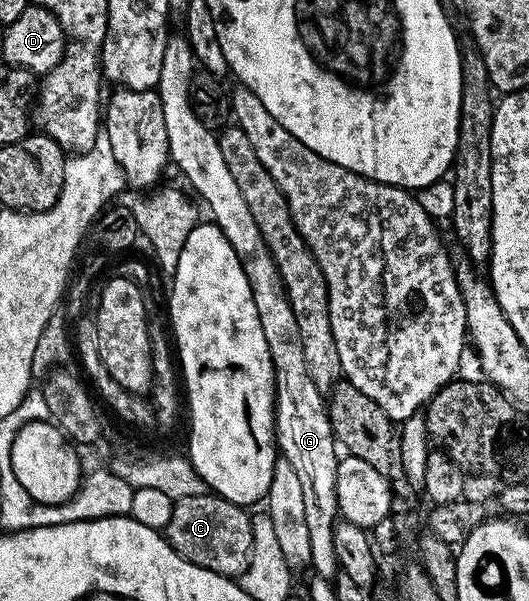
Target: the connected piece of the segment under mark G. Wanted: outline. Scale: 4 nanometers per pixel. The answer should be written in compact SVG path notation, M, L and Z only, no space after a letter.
M171 35L164 46L164 66L160 66L160 78L156 89L164 110L164 130L168 130L170 160L178 163L178 168L186 175L187 182L198 191L199 198L210 207L210 212L214 215L211 216L213 223L217 224L224 238L228 238L232 250L236 250L236 258L240 258L240 266L244 266L244 278L248 278L248 286L252 286L252 302L256 302L256 314L260 314L260 326L264 326L264 342L268 342L268 354L272 358L274 367L276 444L284 459L296 470L304 493L304 515L308 525L308 539L312 542L309 567L315 568L318 571L315 573L319 577L334 578L340 572L333 545L333 528L340 516L336 498L336 474L340 452L336 447L334 431L330 425L330 415L326 413L327 401L324 399L324 394L312 382L312 378L308 378L300 326L296 326L296 314L292 314L290 299L286 297L286 289L282 287L282 279L278 276L272 254L256 226L256 218L252 218L252 210L248 210L248 202L244 202L244 194L240 194L240 186L236 186L232 173L228 171L228 165L224 163L224 154L220 154L217 135L206 128L204 122L200 122L200 118L196 118L194 104L190 101L190 83L195 71L194 51L190 49L190 43L185 35Z

